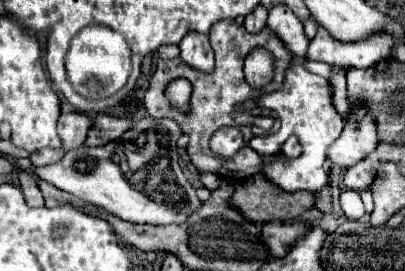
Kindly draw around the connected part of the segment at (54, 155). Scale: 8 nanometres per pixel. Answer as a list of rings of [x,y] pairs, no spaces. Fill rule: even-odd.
[[[40,149],[30,155],[30,161],[34,167],[42,167],[42,165],[58,163],[64,157],[64,153],[66,153],[64,149]]]

